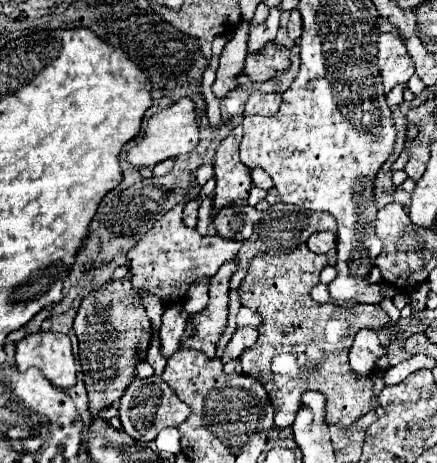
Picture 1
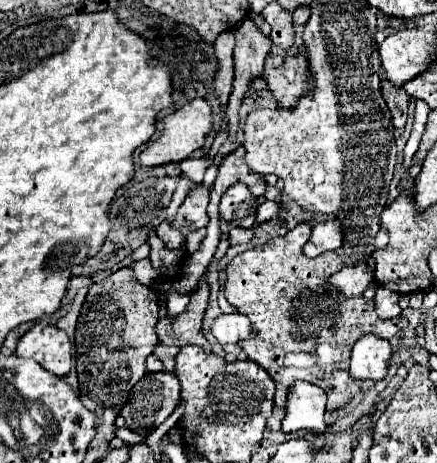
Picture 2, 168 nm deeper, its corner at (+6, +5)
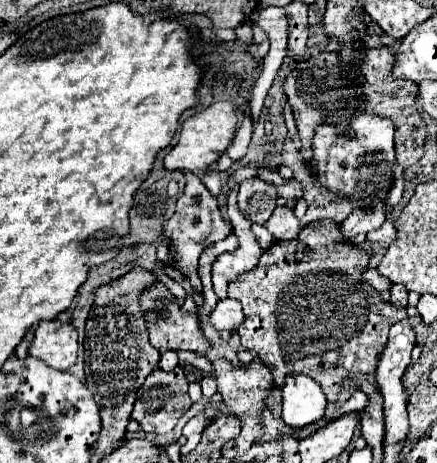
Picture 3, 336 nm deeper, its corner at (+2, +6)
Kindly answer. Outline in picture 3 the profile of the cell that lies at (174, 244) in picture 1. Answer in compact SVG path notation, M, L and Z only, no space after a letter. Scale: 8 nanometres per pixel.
M252 224L252 232L256 234L256 238L258 238L258 242L260 242L260 246L262 246L264 250L268 250L268 248L274 244L274 238L272 238L272 234L266 230L266 226L262 226L262 224Z

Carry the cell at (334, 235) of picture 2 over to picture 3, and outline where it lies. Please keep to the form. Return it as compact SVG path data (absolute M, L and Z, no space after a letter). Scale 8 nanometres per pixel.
M386 202L374 206L374 210L352 210L352 214L340 224L340 232L344 234L346 242L350 242L350 238L360 232L366 234L370 230L380 228L386 220L386 212Z

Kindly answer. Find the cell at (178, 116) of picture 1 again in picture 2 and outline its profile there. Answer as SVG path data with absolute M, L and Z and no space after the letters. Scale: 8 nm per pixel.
M192 99L190 103L186 103L184 107L180 107L178 111L166 115L160 123L160 135L148 143L148 147L140 153L140 163L146 167L154 167L154 165L164 165L164 163L176 163L182 161L186 157L190 157L192 151L200 149L204 145L204 137L212 131L212 111L210 105L204 99Z

